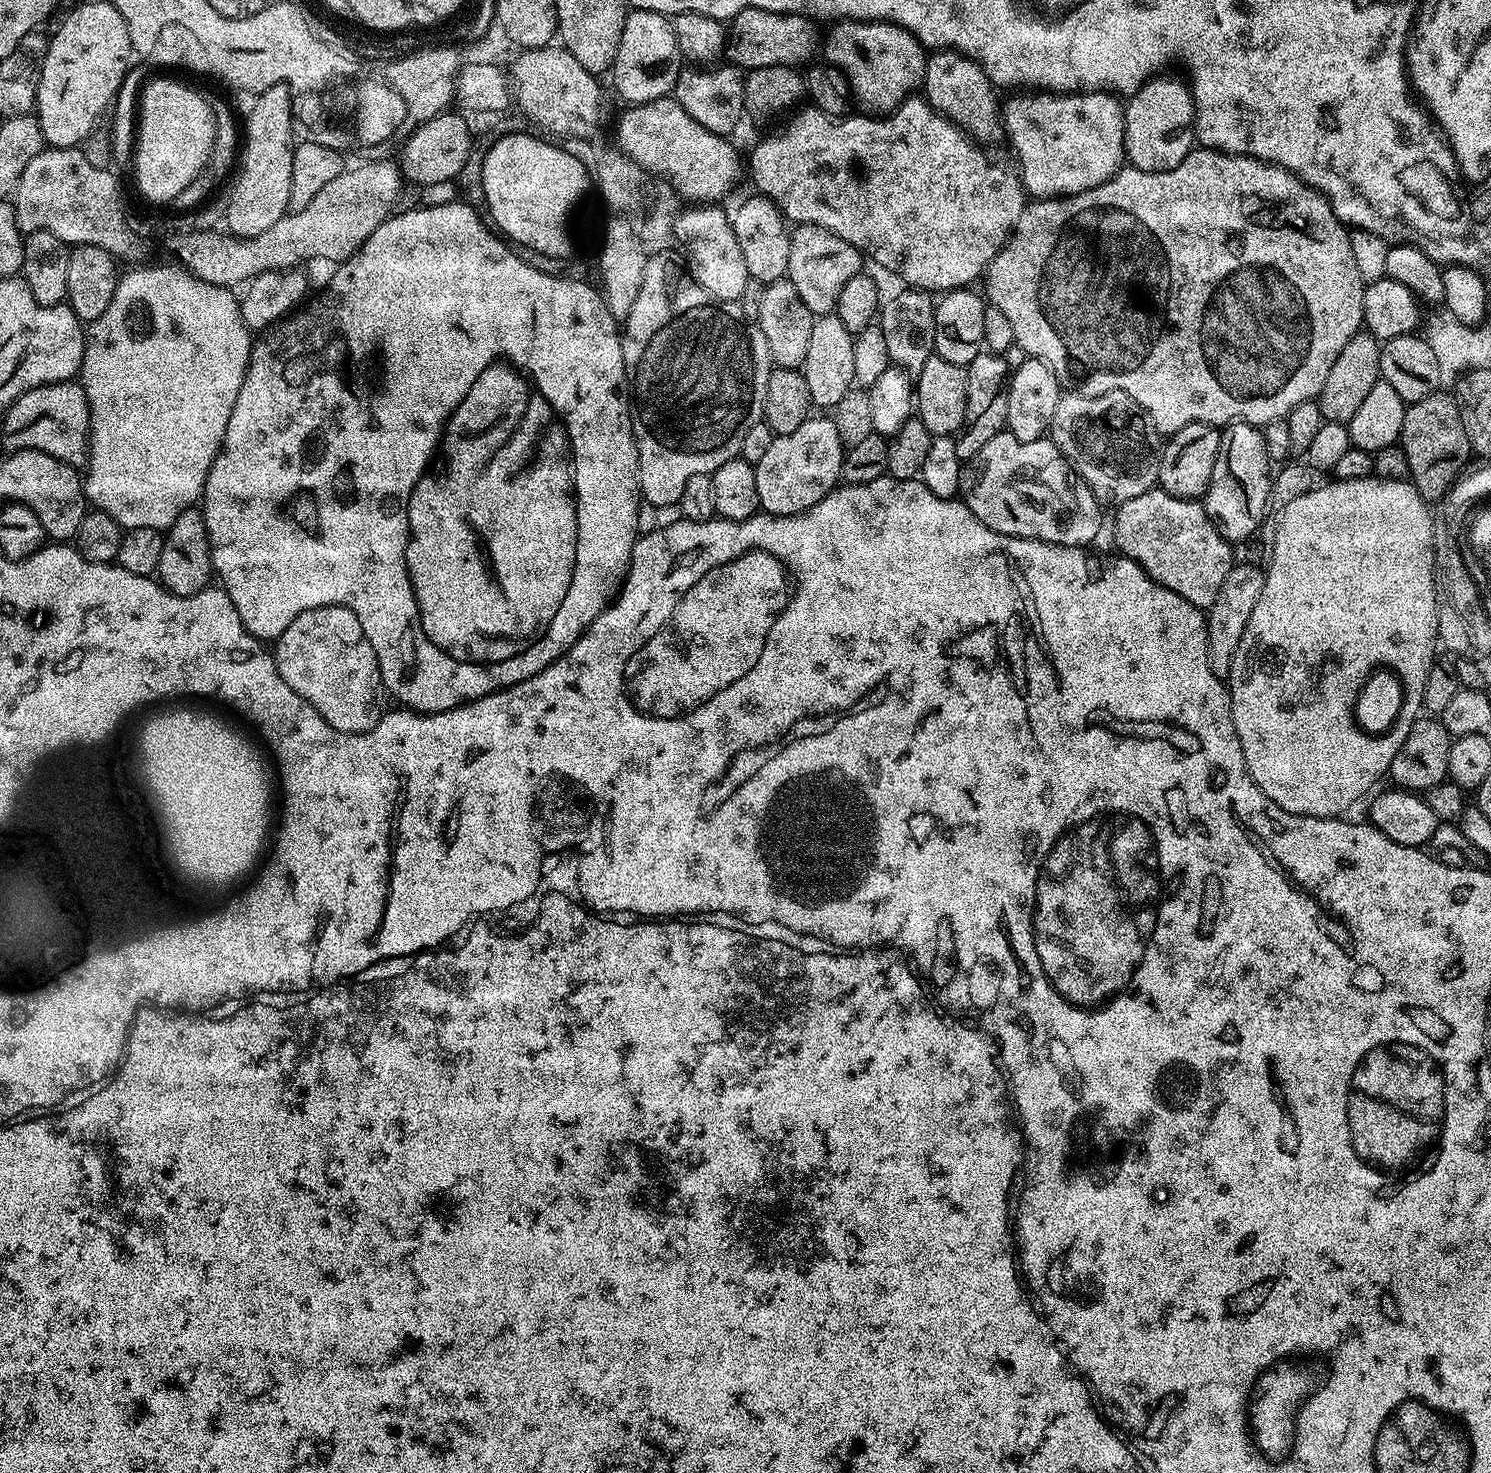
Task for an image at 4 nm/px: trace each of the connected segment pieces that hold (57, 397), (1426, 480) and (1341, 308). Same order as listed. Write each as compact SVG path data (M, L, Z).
M63 380L61 384L44 384L30 390L9 406L2 420L9 449L42 450L77 470L83 469L89 462L92 411L83 383Z
M1435 392L1433 396L1427 396L1405 407L1398 441L1400 449L1406 454L1411 484L1422 499L1429 502L1440 499L1443 501L1449 495L1453 485L1468 468L1468 458L1473 455L1466 430L1462 430L1456 401L1449 393L1447 396L1446 392Z
M1203 146L1193 147L1192 151L1176 169L1166 170L1164 173L1147 173L1131 166L1121 167L1120 171L1110 177L1102 186L1094 186L1094 190L1086 190L1082 194L1073 196L1058 196L1055 198L1040 198L1029 203L1020 216L1020 221L1015 226L1011 240L1005 244L999 255L992 260L988 267L986 281L988 280L987 299L991 307L996 308L1010 322L1010 330L1014 330L1014 343L1024 351L1030 358L1041 360L1058 378L1058 382L1068 390L1080 392L1084 396L1101 396L1111 392L1126 394L1139 408L1144 415L1152 422L1152 427L1160 434L1171 434L1182 430L1182 426L1191 424L1214 424L1227 426L1230 424L1254 424L1263 426L1283 420L1287 417L1298 402L1316 400L1319 397L1322 386L1326 386L1326 378L1330 375L1330 366L1334 366L1334 358L1342 354L1342 346L1354 338L1354 334L1361 331L1364 322L1364 290L1365 282L1362 274L1358 274L1358 262L1354 262L1354 246L1350 246L1349 229L1334 214L1332 205L1325 202L1324 195L1317 188L1312 188L1295 176L1286 168L1278 164L1268 164L1264 160L1257 160L1254 156L1231 156L1228 152L1216 152L1212 148Z

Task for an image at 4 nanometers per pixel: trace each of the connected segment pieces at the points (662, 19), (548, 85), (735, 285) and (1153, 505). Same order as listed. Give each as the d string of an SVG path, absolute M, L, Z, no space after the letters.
M632 10L624 17L622 42L610 69L612 84L629 105L665 99L675 89L682 67L682 53L672 29L672 20L663 12Z
M549 46L547 48L529 48L519 53L516 65L510 68L516 91L515 103L537 124L548 132L553 132L556 138L582 138L592 140L604 128L608 120L608 112L604 109L604 88L599 84L597 77L574 58L563 46Z
M720 206L689 208L692 209L680 212L675 219L680 224L680 240L686 245L692 271L699 276L699 284L717 300L739 301L750 287L750 275L746 270L746 258L742 258L742 246L738 246L738 238L732 229L729 213L723 212Z
M1151 488L1146 494L1138 494L1138 498L1130 498L1115 509L1116 512L1116 544L1123 555L1128 556L1154 582L1166 586L1166 590L1174 590L1186 602L1190 602L1197 610L1207 610L1218 598L1230 570L1234 566L1232 560L1233 545L1226 538L1218 534L1214 522L1208 517L1200 500L1183 500L1174 498L1163 488Z

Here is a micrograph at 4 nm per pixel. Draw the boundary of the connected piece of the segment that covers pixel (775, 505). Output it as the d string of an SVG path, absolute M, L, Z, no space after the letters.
M809 415L798 430L781 436L773 435L762 462L755 464L758 498L767 515L793 516L810 510L841 483L840 467L846 449L840 440L835 419L828 417L827 420L824 416L827 415Z

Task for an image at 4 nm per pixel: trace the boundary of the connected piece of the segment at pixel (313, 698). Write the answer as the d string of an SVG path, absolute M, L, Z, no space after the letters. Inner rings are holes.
M335 604L315 607L314 610L306 610L298 614L298 617L294 618L286 630L277 637L272 653L276 668L286 684L318 710L320 719L339 732L371 733L383 716L384 706L381 704L382 698L384 699L384 687L377 655L374 654L373 647L364 636L357 615L348 607Z

